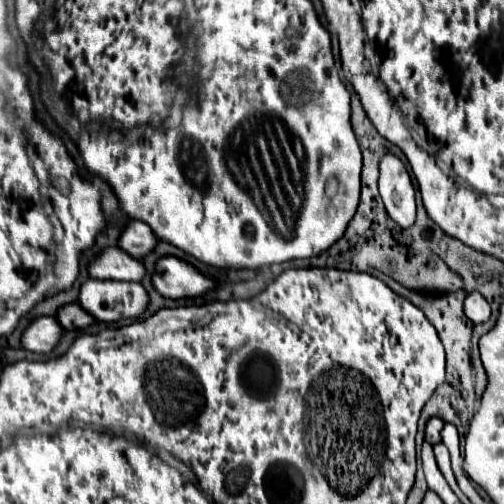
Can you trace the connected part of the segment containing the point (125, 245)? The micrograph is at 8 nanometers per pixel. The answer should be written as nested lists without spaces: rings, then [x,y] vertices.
[[[129,221],[117,241],[117,247],[123,249],[127,255],[133,255],[135,259],[141,259],[151,253],[155,245],[157,237],[153,235],[151,227],[147,227],[143,221]]]

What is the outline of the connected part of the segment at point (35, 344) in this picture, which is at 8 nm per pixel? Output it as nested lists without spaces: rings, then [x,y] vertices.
[[[37,317],[23,331],[21,345],[35,353],[49,353],[57,345],[61,333],[63,333],[63,329],[55,317]]]

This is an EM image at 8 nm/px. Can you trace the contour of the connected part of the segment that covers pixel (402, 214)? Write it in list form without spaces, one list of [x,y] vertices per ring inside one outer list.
[[[393,153],[383,155],[379,161],[379,195],[389,217],[399,227],[415,223],[415,189],[405,165]]]

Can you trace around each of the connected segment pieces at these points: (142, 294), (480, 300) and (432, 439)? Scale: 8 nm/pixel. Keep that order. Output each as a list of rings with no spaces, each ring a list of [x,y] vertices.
[[[87,279],[81,283],[77,303],[97,321],[117,321],[137,317],[147,307],[147,291],[139,283]]]
[[[473,291],[473,293],[469,293],[467,295],[467,299],[465,299],[465,303],[463,303],[463,311],[465,311],[465,315],[467,315],[467,319],[471,321],[471,323],[485,323],[487,319],[489,319],[489,315],[491,315],[491,309],[489,309],[489,303],[485,301],[485,297],[481,295],[481,293],[477,293],[477,291]]]
[[[431,417],[429,421],[427,421],[427,427],[425,427],[425,441],[427,443],[431,443],[431,445],[435,445],[435,443],[439,443],[441,441],[441,427],[443,427],[445,423],[443,423],[443,419],[439,419],[439,417]]]

